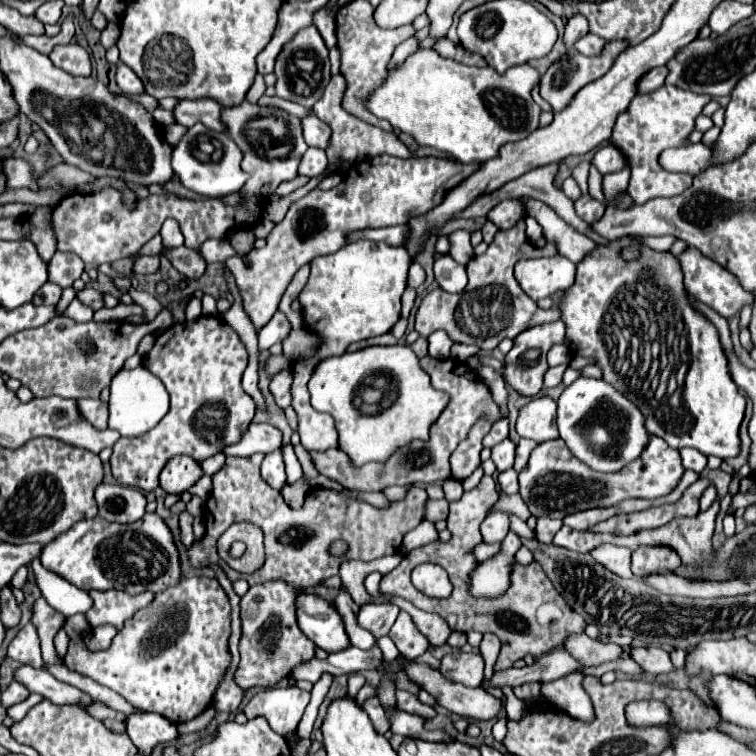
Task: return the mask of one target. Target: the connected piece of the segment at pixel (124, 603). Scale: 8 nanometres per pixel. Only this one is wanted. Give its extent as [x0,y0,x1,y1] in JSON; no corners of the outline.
[86,590,154,630]

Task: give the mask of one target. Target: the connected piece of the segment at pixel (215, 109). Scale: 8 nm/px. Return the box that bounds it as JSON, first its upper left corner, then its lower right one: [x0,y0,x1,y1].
[174,98,226,132]

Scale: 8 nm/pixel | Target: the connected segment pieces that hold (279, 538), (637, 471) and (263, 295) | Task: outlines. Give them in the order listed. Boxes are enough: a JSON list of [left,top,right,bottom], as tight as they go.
[[190,453,426,588],[520,436,684,518],[226,154,478,330]]

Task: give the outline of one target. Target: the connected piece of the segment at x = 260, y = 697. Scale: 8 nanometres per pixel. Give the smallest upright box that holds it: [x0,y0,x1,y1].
[244,686,310,734]

